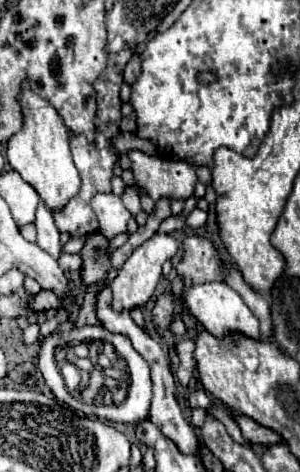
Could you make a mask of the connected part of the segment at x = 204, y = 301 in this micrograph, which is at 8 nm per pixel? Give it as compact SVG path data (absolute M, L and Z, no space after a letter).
M224 281L190 285L184 291L184 303L186 303L188 311L202 323L202 327L206 327L216 337L222 337L222 335L226 335L230 331L238 331L238 333L244 333L244 335L248 335L252 339L260 339L258 319L246 307L246 303L242 301L242 297L232 287L228 287Z

